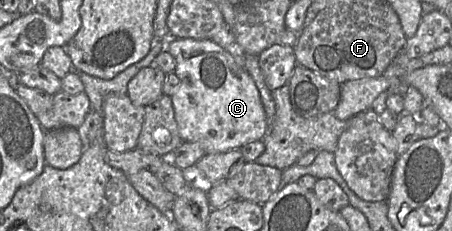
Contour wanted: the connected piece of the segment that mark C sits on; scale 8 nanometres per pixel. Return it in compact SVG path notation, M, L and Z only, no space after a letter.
M170 38L166 43L166 50L176 60L174 72L180 80L171 100L183 142L197 143L206 154L215 154L240 149L247 143L263 140L268 133L268 124L259 91L250 74L227 51L212 40L192 38Z

